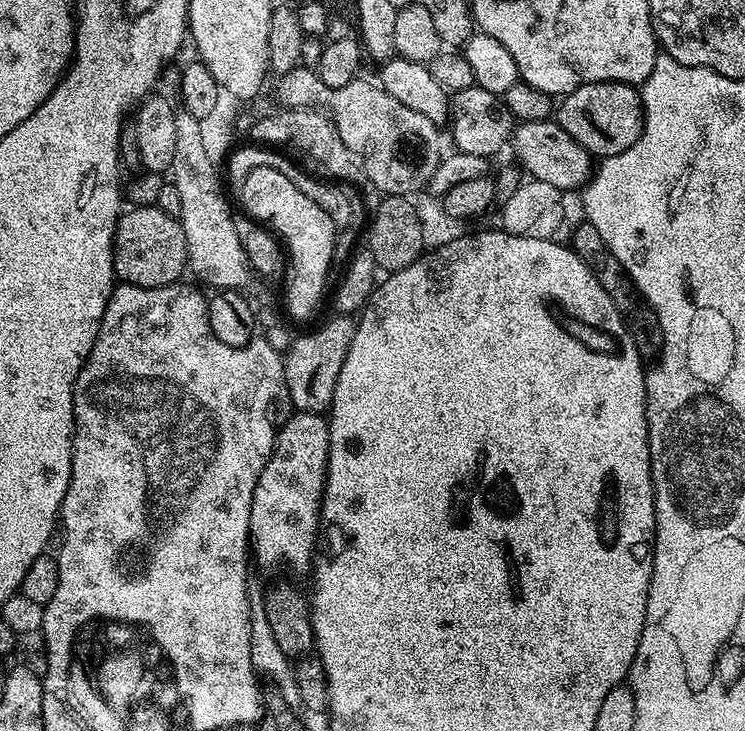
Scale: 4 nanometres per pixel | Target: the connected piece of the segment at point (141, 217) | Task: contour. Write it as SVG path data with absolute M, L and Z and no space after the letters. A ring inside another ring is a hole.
M132 206L121 215L116 224L113 252L117 279L134 286L157 288L177 283L190 264L188 236L184 233L184 227L179 219L164 213L157 206Z

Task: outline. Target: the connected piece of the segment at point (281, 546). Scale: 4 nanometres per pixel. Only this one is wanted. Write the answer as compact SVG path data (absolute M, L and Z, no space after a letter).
M293 411L276 433L276 445L254 490L248 538L250 552L264 568L307 573L317 555L316 535L322 532L320 503L328 473L328 421L319 412Z

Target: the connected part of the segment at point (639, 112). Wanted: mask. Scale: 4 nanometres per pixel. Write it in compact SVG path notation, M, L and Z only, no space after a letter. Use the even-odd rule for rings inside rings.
M594 82L578 86L578 90L563 97L555 109L554 119L562 126L562 130L566 130L566 134L570 134L570 138L574 138L574 142L578 142L578 146L582 146L588 152L589 156L593 158L617 156L622 154L622 150L630 150L630 146L634 146L634 142L638 142L638 138L643 134L644 103L640 101L639 91L631 84Z

